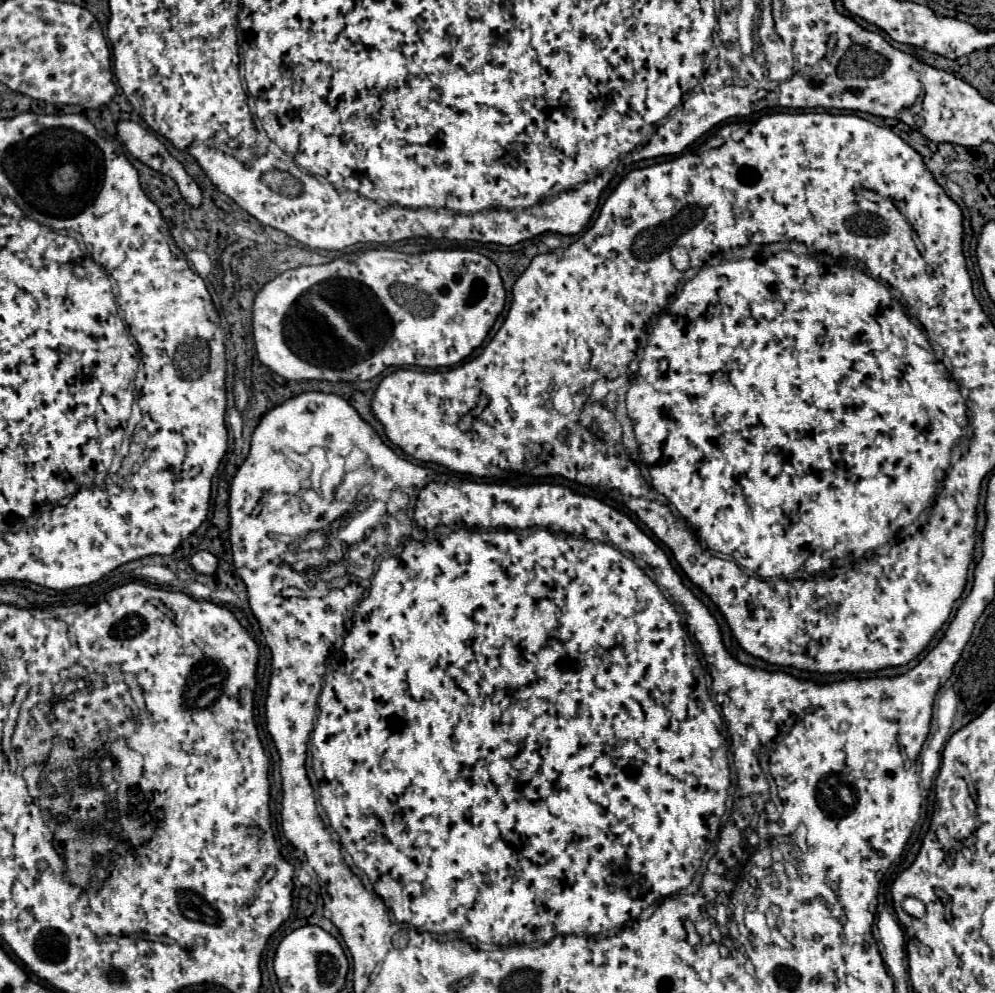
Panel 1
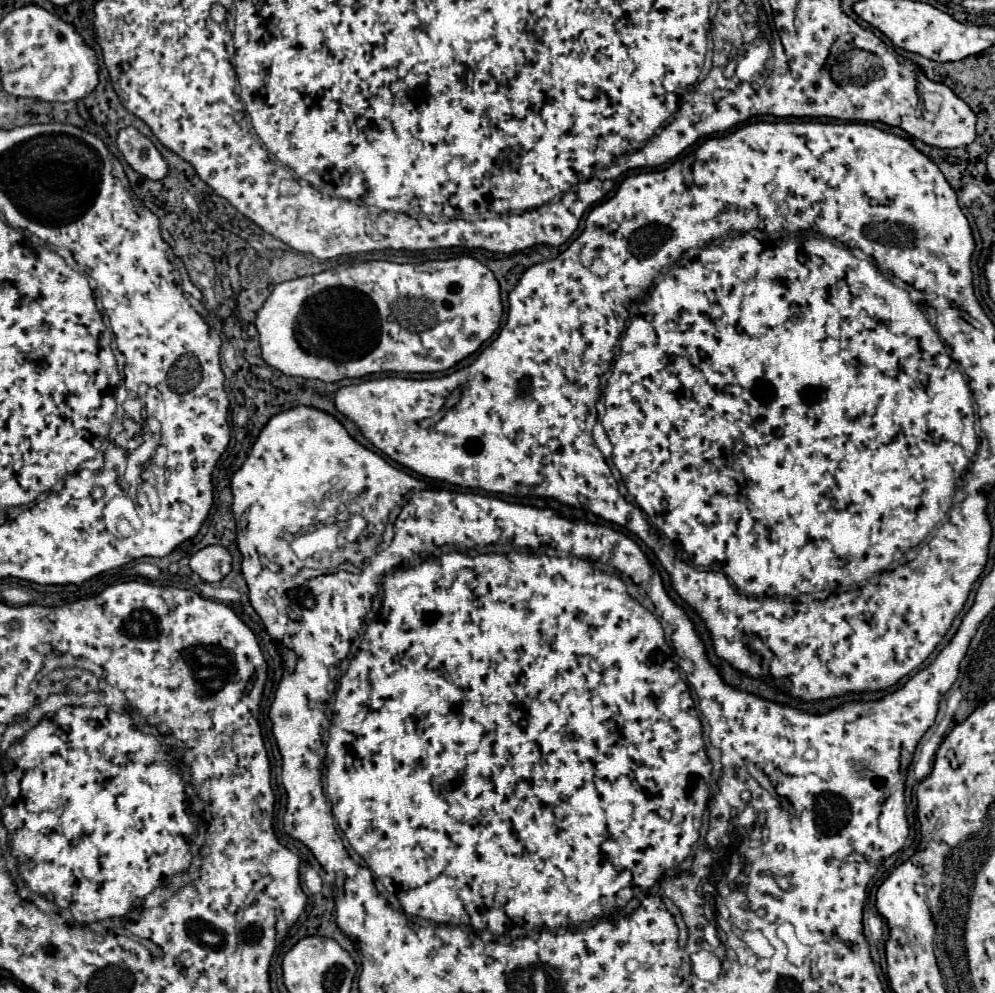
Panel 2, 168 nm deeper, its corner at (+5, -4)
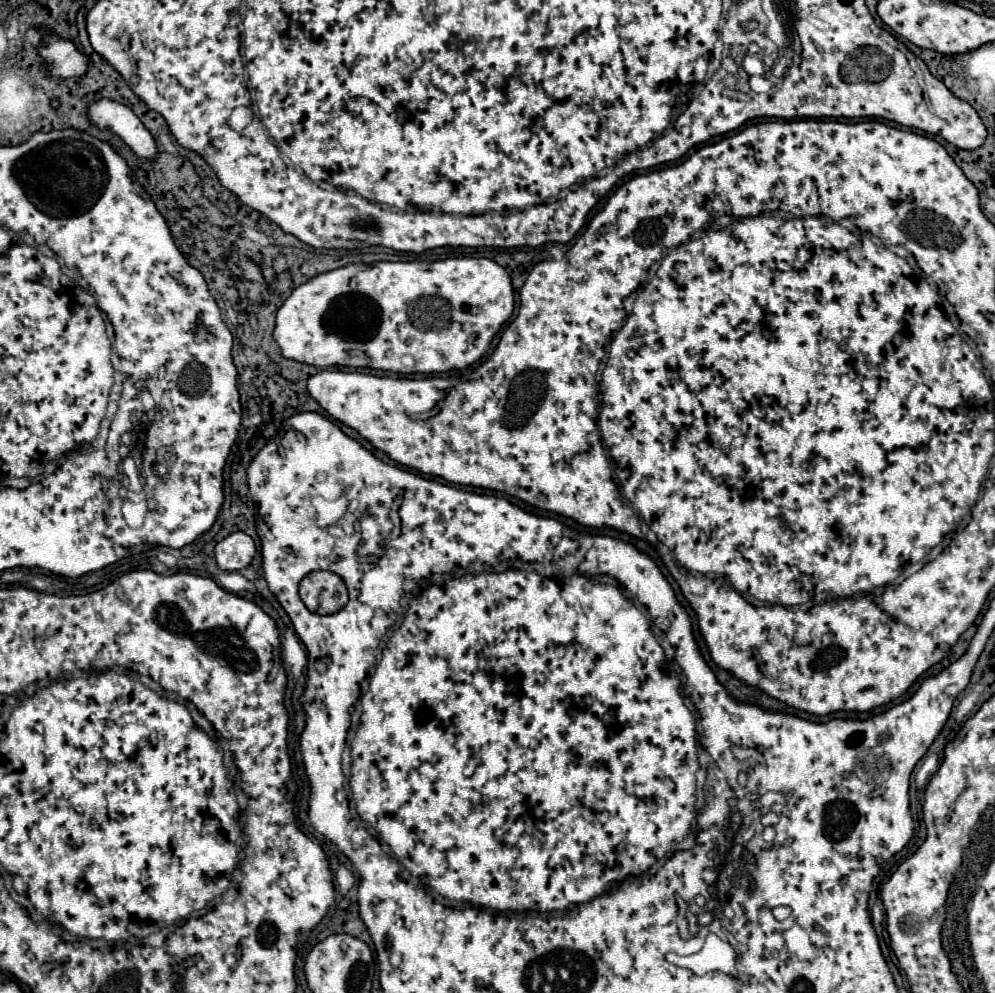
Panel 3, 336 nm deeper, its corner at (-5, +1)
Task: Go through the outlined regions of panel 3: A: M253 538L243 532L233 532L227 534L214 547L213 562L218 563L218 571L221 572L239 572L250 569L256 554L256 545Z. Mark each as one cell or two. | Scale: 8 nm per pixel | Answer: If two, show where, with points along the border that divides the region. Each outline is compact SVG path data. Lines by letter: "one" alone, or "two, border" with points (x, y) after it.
A: one

